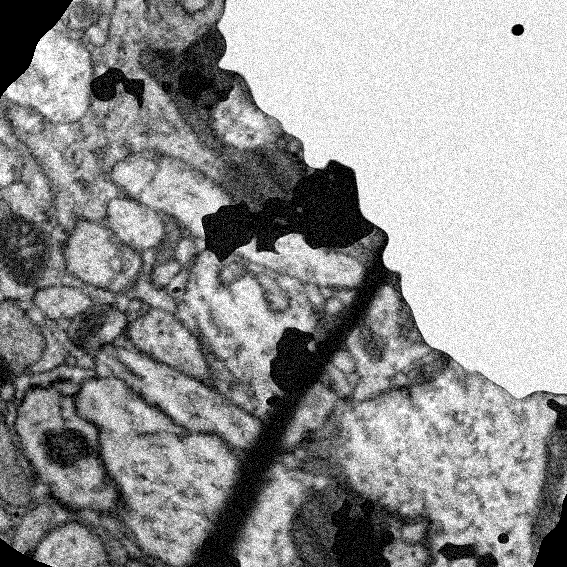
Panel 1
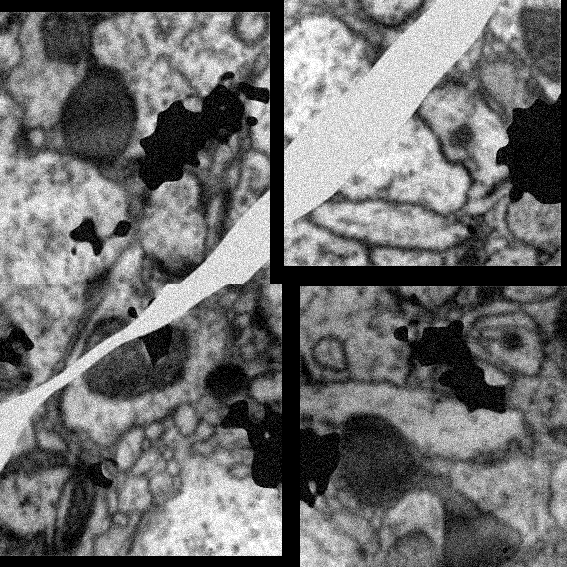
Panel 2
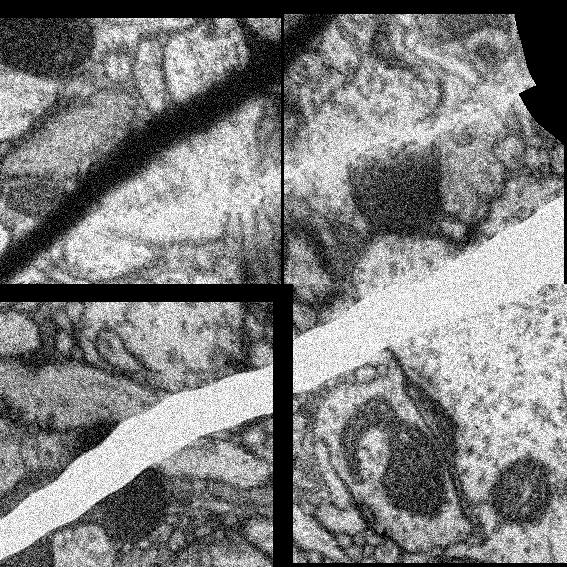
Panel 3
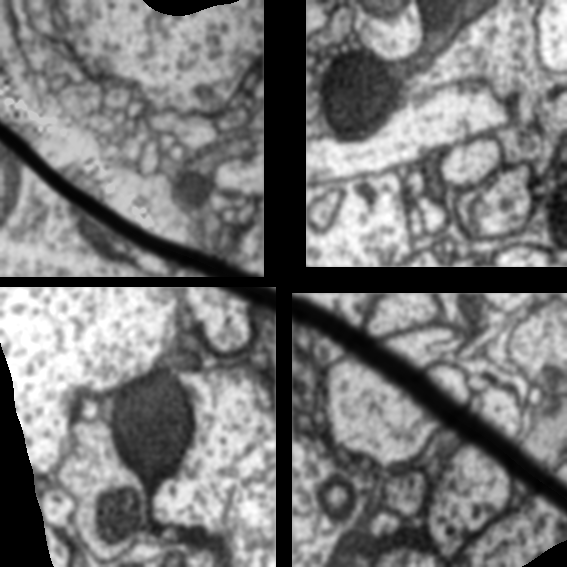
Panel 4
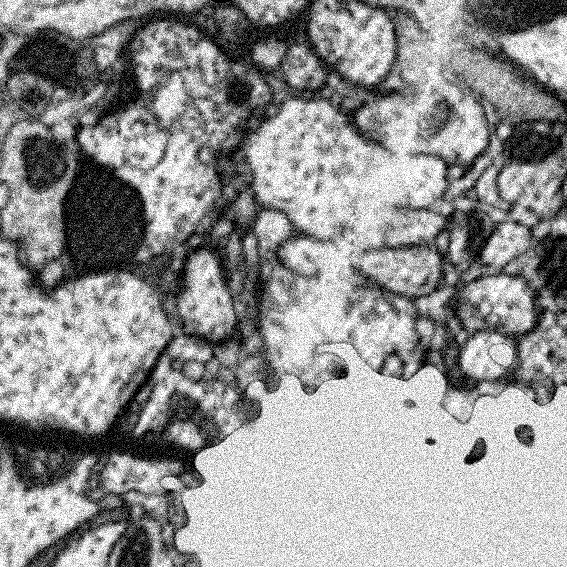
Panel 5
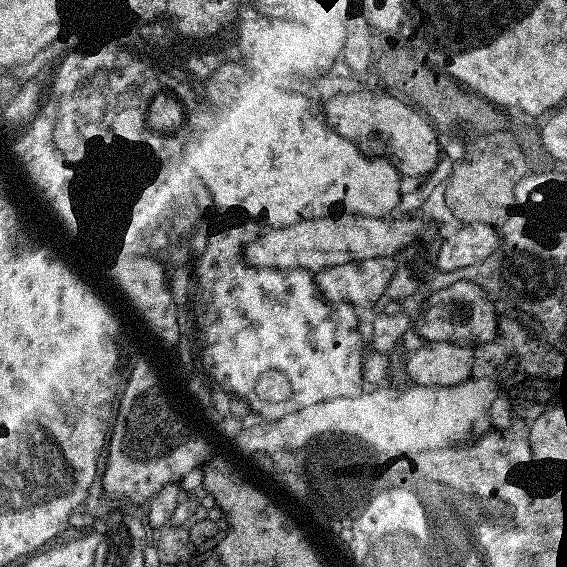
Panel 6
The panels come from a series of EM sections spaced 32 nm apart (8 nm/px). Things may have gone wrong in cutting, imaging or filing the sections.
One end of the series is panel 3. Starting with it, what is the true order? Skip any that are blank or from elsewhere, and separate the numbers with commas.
3, 5, 1, 4, 2, 6

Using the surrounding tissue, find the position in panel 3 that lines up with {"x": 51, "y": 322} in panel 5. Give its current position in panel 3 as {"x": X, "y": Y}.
{"x": 503, "y": 314}

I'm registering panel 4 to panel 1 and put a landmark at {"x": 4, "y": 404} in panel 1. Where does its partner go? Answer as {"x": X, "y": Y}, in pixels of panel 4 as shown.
{"x": 535, "y": 411}

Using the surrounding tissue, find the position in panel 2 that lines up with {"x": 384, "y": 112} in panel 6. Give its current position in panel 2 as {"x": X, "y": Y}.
{"x": 476, "y": 116}

